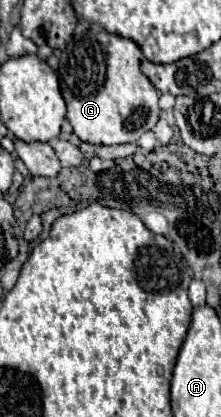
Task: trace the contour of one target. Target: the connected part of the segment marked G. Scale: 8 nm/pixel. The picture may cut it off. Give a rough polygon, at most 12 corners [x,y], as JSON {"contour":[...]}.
{"contour":[[87,32],[59,58],[81,142],[135,144],[159,94],[133,40]]}

